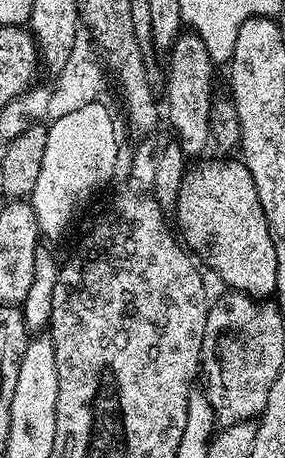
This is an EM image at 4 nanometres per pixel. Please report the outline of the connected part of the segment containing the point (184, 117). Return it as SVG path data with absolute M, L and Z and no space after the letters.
M192 32L182 33L175 40L174 46L169 50L169 68L167 70L167 88L165 96L167 98L167 108L165 104L165 112L169 114L167 118L170 127L174 130L177 146L179 142L180 148L189 156L199 155L210 143L211 140L211 110L213 107L213 70L215 63L211 55L205 49L205 44L201 42L198 35Z

